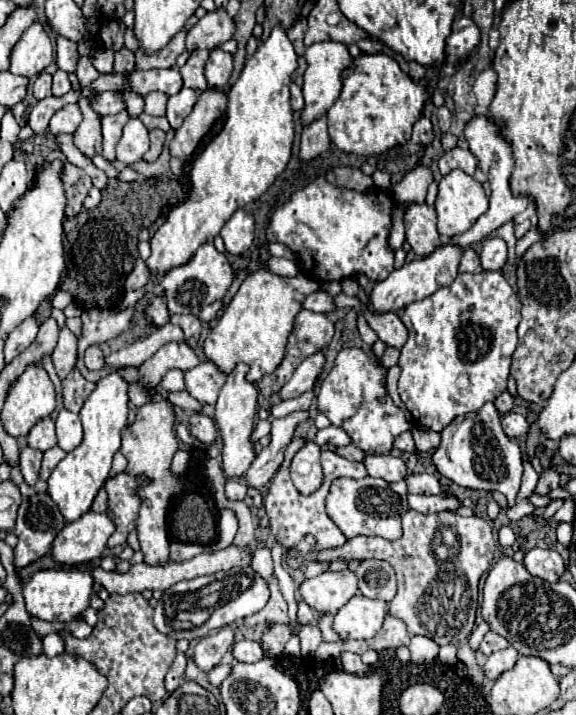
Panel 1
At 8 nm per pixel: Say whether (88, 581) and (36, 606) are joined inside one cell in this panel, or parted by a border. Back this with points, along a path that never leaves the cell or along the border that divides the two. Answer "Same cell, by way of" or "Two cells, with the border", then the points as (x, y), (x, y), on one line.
Same cell, by way of (52, 588)

